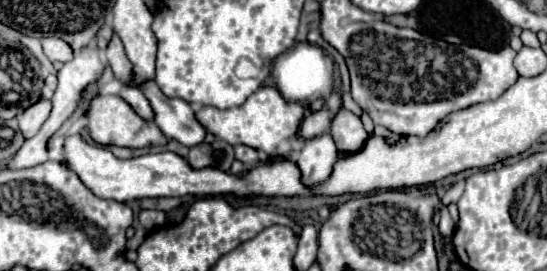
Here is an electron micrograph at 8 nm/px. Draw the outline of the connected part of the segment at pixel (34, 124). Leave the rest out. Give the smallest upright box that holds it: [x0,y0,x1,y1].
[18,95,52,139]

